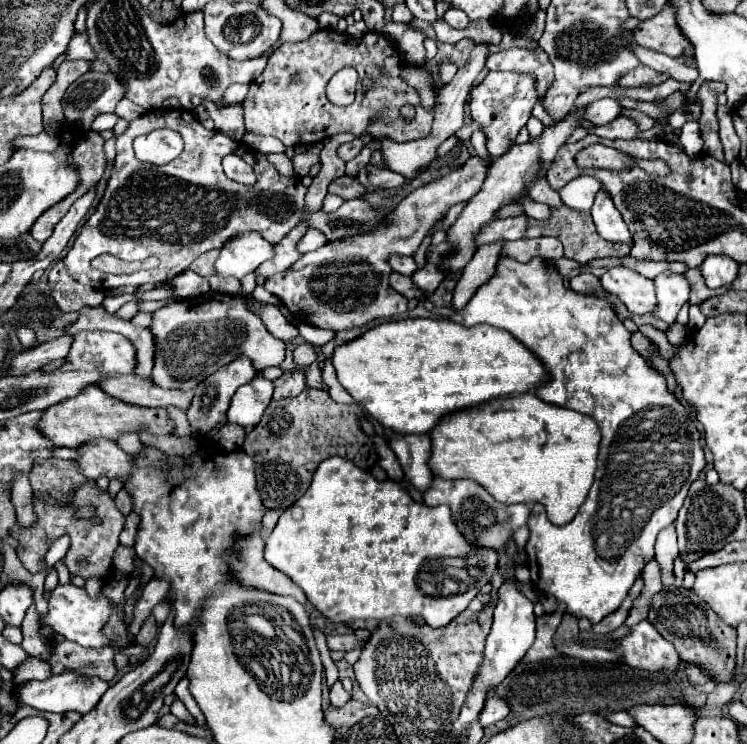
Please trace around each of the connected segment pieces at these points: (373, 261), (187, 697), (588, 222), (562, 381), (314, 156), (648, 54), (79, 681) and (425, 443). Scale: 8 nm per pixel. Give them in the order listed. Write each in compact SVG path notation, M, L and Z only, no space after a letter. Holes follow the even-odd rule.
M470 157L464 167L454 169L430 185L414 189L374 233L332 241L306 253L288 271L268 277L264 287L286 305L296 321L320 329L344 331L404 313L408 299L390 287L392 267L388 259L392 255L414 255L432 225L440 221L452 205L472 199L482 189L490 165L492 159Z
M178 683L176 685L176 697L186 705L186 709L190 711L190 715L194 715L194 719L198 719L198 723L202 725L202 711L198 709L198 705L196 705L196 701L194 701L194 697L192 697L192 693L188 691L188 683Z
M560 205L560 207L554 207L550 209L550 217L546 221L538 221L538 219L532 219L528 217L528 229L526 229L526 237L524 239L532 239L532 237L540 237L540 235L552 235L552 237L558 237L564 245L564 255L568 259L574 259L578 261L580 265L592 261L592 259L602 259L602 257L626 257L630 253L630 245L632 243L612 243L612 241L606 241L598 235L596 231L596 225L590 217L590 213L582 213L582 211L574 211L566 205Z
M508 257L500 259L496 275L474 293L462 311L456 313L456 323L464 327L488 323L512 333L538 355L552 373L550 383L542 385L536 395L546 403L594 417L602 431L598 469L586 505L568 525L558 527L548 521L544 507L536 503L528 519L530 539L526 543L528 569L536 589L554 595L558 603L566 605L566 613L586 617L590 623L600 623L622 605L644 565L654 557L654 543L660 529L674 523L690 485L706 467L704 451L696 445L698 431L690 431L688 435L688 431L682 429L684 423L690 423L686 407L670 393L664 375L654 371L646 359L632 349L630 331L626 331L610 303L568 289L562 283L562 277L544 259L536 257L530 263L518 263ZM660 407L668 407L670 417L660 417ZM604 565L614 565L614 569L608 573Z
M314 145L308 153L296 153L292 163L294 163L294 171L304 177L308 175L308 169L312 169L312 165L316 165L320 159L318 159L318 153L320 153L320 145Z
M630 43L630 49L634 49L634 55L638 57L640 63L644 63L644 65L660 71L660 73L668 73L676 81L690 81L692 83L692 81L698 79L698 69L696 67L686 67L674 57L644 49L644 47L636 45L636 43Z
M66 671L60 675L52 675L46 681L28 681L20 685L18 691L18 699L24 705L30 705L38 711L50 711L50 713L66 713L66 711L78 711L78 713L88 713L92 711L98 701L102 699L102 695L106 693L110 685L106 681L102 681L100 677L88 677L88 675L80 675L76 671Z
M394 435L390 439L390 449L396 453L406 477L420 489L420 491L426 491L432 483L432 469L428 467L428 459L430 459L430 453L432 453L432 443L430 443L430 437L428 435Z

